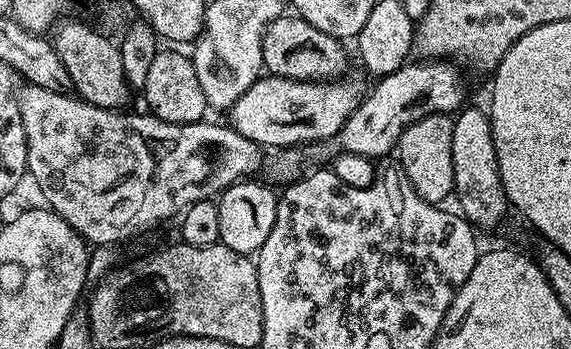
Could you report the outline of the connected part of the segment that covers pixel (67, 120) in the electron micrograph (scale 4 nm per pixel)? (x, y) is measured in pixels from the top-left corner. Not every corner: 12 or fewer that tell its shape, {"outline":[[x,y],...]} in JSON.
{"outline":[[19,91],[28,174],[112,246],[252,176],[230,124]]}

